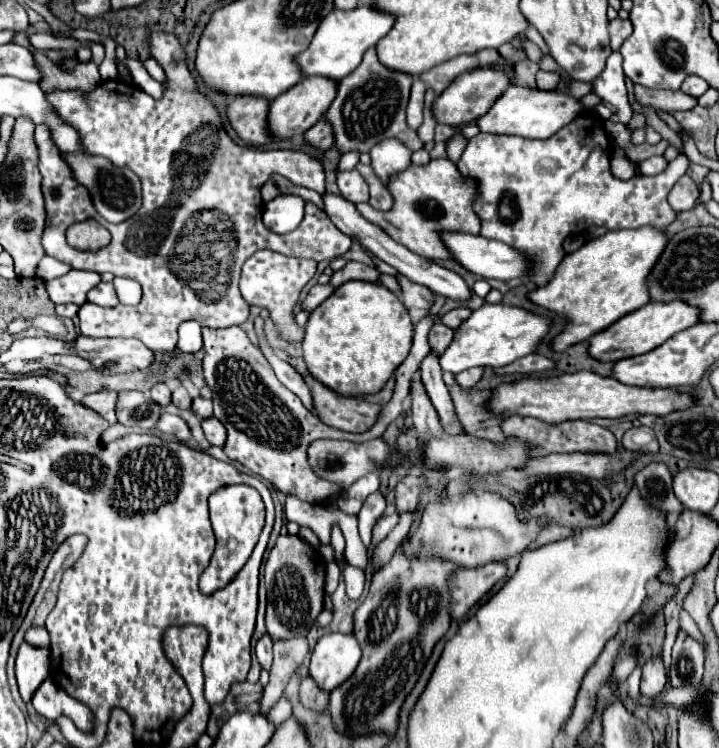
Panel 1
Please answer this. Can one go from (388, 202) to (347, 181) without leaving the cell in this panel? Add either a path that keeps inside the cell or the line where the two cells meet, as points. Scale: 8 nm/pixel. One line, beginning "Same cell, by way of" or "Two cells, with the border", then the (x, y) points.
Two cells, with the border (356, 169), (369, 184), (370, 197), (368, 203)

